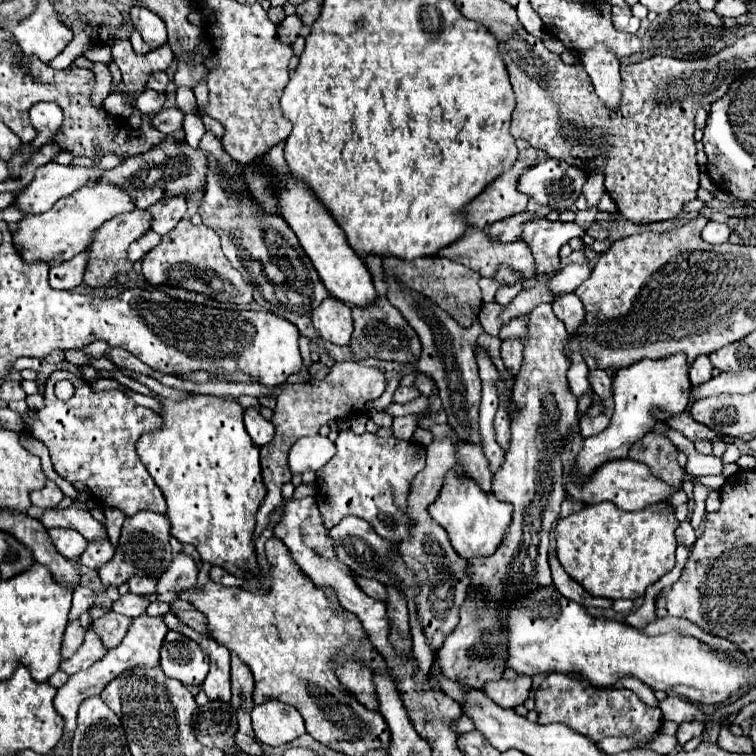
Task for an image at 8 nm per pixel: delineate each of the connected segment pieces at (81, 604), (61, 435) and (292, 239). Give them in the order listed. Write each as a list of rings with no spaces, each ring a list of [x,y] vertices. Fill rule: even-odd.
[[[81,585],[75,587],[75,591],[73,591],[73,607],[71,607],[69,619],[77,619],[83,611],[91,609],[93,601],[95,601],[95,593],[91,589],[81,587]]]
[[[55,371],[45,383],[43,397],[45,407],[35,413],[31,435],[49,449],[53,467],[65,481],[85,483],[99,503],[117,507],[125,515],[135,515],[143,509],[155,513],[167,511],[161,489],[145,471],[145,465],[135,451],[135,443],[143,431],[159,427],[161,417],[155,411],[135,405],[119,389],[93,393],[91,385],[71,371]],[[61,379],[75,385],[75,395],[69,401],[59,401],[53,393],[53,385]]]
[[[211,131],[203,135],[199,147],[203,151],[209,151],[207,189],[199,205],[199,215],[203,217],[203,223],[215,229],[221,237],[225,257],[241,271],[243,279],[247,279],[247,283],[253,287],[255,303],[291,321],[303,335],[315,339],[317,333],[311,325],[311,311],[319,307],[319,303],[329,293],[321,283],[315,267],[307,259],[301,243],[297,241],[297,235],[281,217],[265,213],[255,205],[255,201],[245,191],[245,183],[239,181],[239,163],[223,151],[221,141]]]

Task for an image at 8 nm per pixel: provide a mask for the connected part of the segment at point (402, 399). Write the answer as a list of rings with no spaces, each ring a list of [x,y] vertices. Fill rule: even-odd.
[[[397,387],[395,395],[393,395],[393,401],[395,403],[407,403],[407,401],[419,397],[419,395],[421,395],[421,391],[417,387]]]

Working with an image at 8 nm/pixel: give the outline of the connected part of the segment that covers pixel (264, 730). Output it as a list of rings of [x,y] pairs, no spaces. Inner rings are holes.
[[[275,699],[255,705],[251,717],[257,741],[267,743],[271,747],[285,745],[305,733],[305,721],[299,711]]]

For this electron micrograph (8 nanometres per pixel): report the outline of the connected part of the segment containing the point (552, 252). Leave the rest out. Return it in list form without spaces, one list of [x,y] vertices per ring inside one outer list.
[[[533,219],[523,227],[523,233],[519,239],[523,239],[533,255],[535,255],[535,267],[537,275],[555,273],[561,263],[555,263],[559,259],[559,249],[573,237],[583,237],[585,227],[579,223],[563,223],[563,221],[547,221],[547,219]]]

